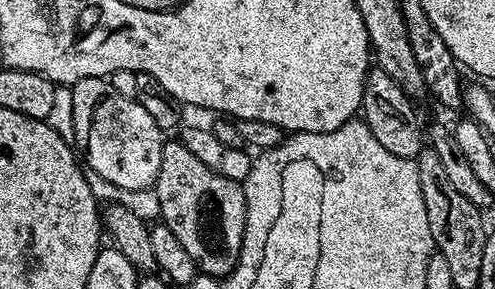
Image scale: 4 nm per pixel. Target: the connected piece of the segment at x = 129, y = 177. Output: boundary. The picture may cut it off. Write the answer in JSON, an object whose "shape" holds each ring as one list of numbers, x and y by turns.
{"shape":[[80,77,71,88,76,144,85,148,84,164,90,170,93,168,107,184,114,185,117,189,145,189,148,185,150,188,156,182,161,166,163,131,157,126,155,119,147,115,147,107,143,107,140,100,119,95,119,91,115,91,115,87,104,77]]}

